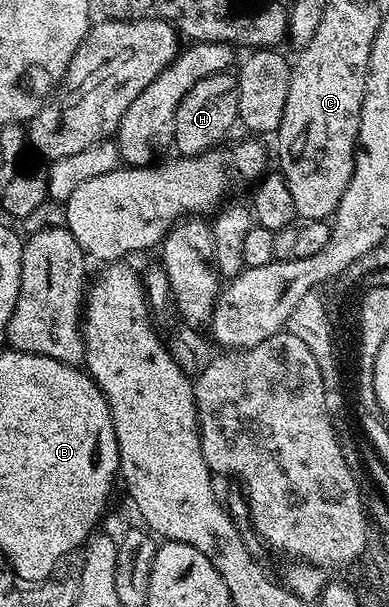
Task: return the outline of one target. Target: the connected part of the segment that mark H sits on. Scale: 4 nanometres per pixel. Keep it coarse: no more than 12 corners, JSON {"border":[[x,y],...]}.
{"border":[[231,71],[194,82],[174,118],[181,157],[211,152],[238,124]]}

